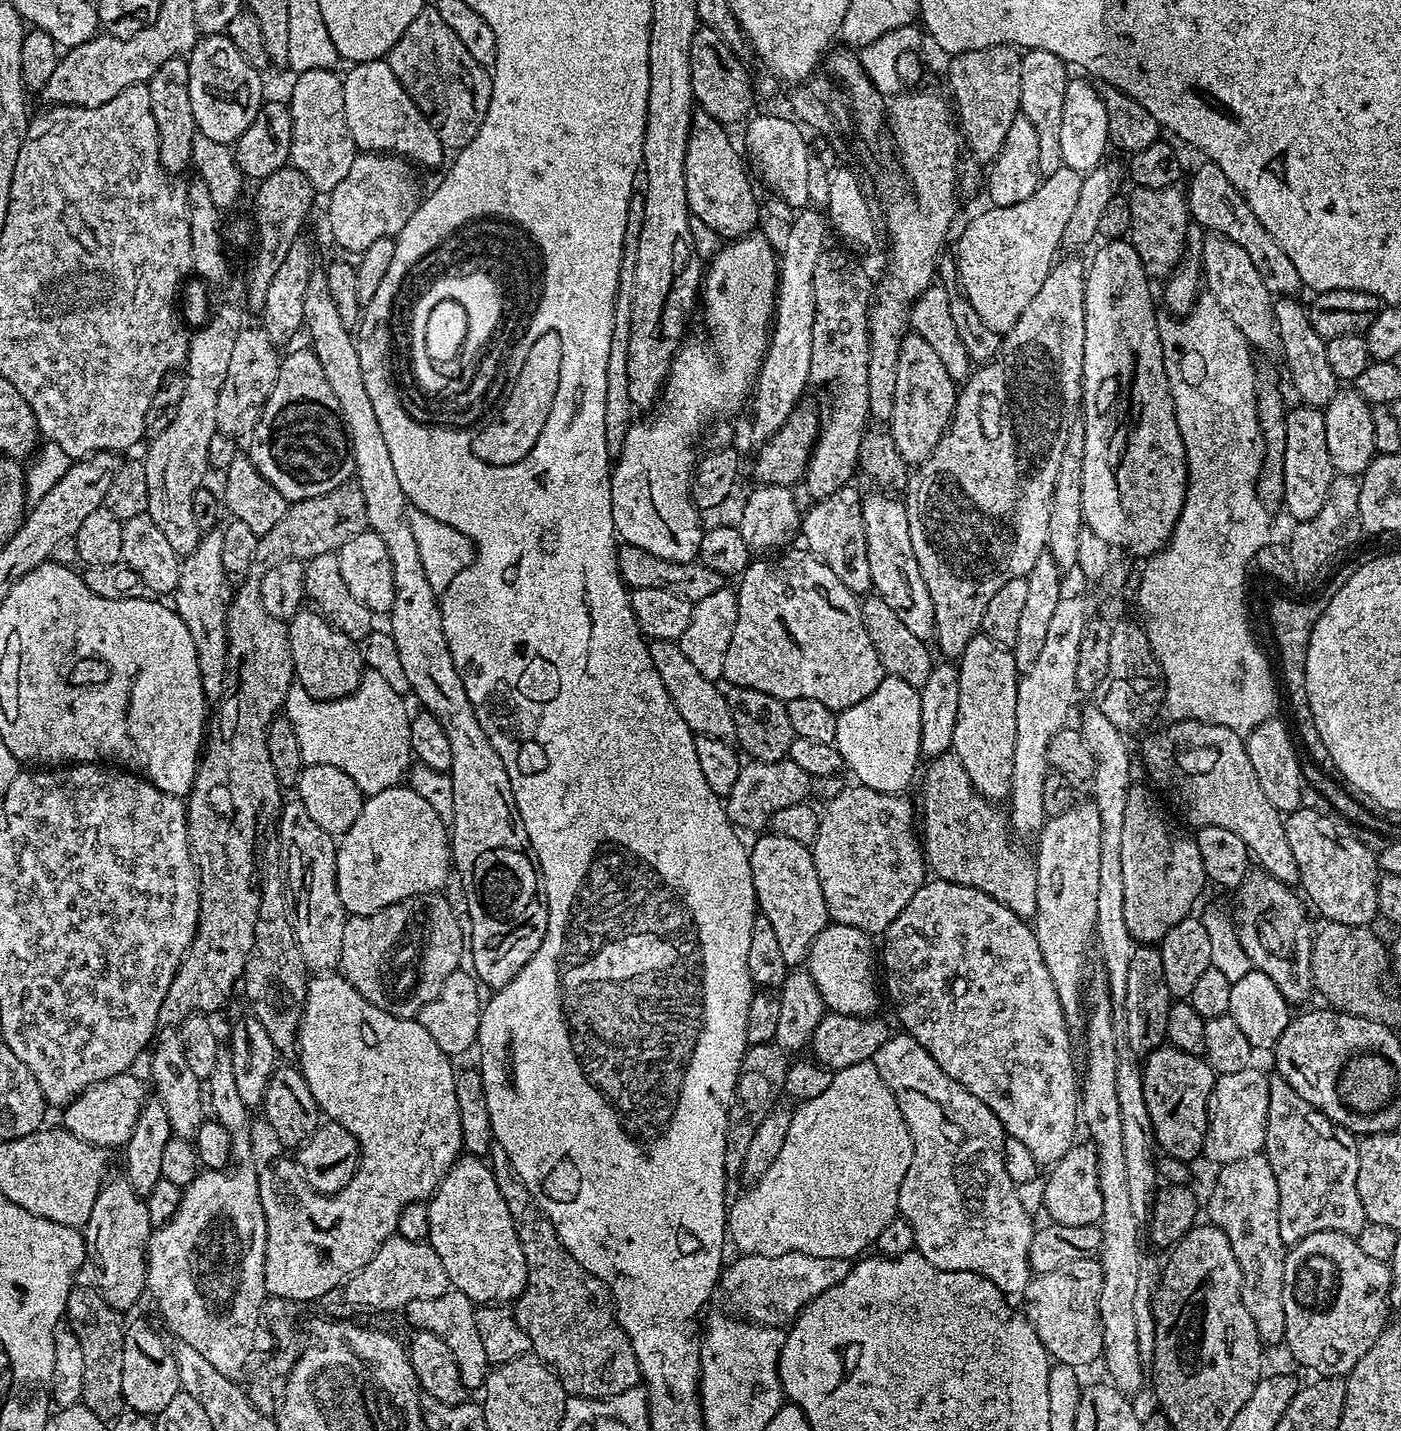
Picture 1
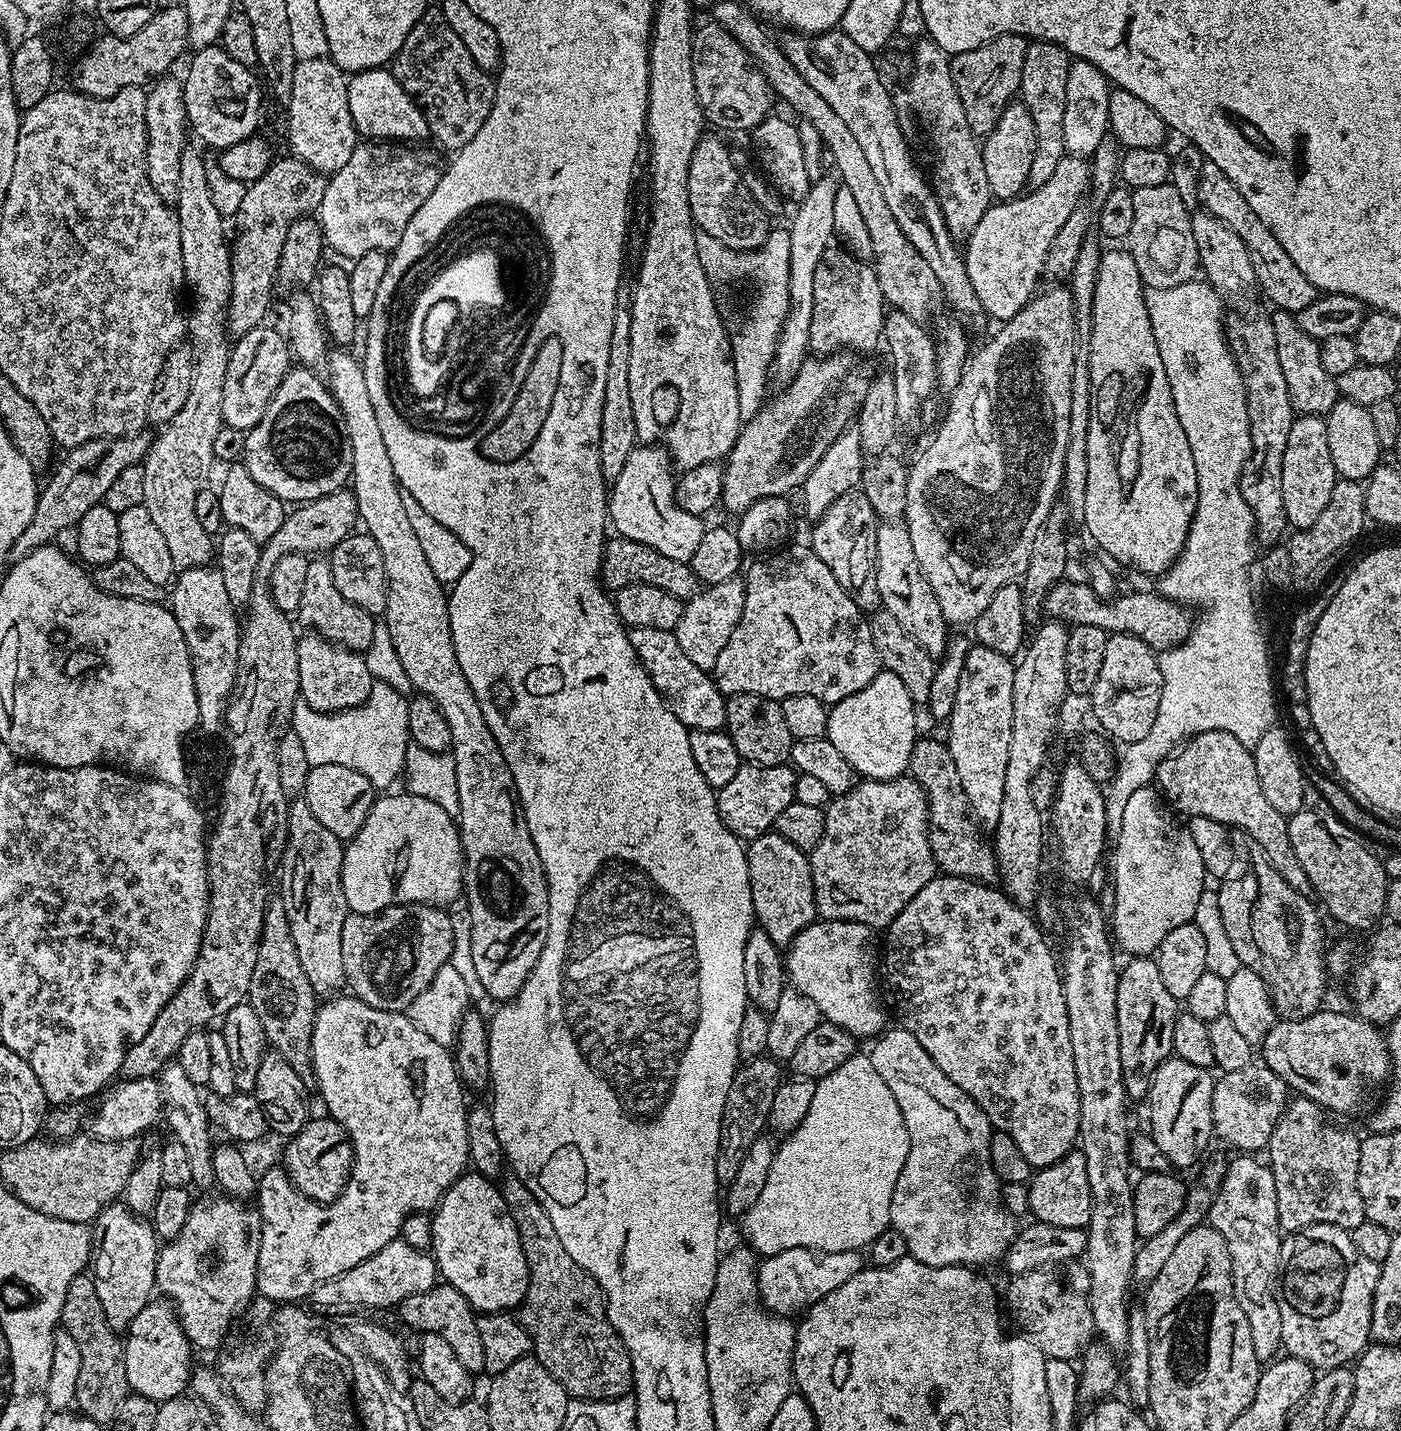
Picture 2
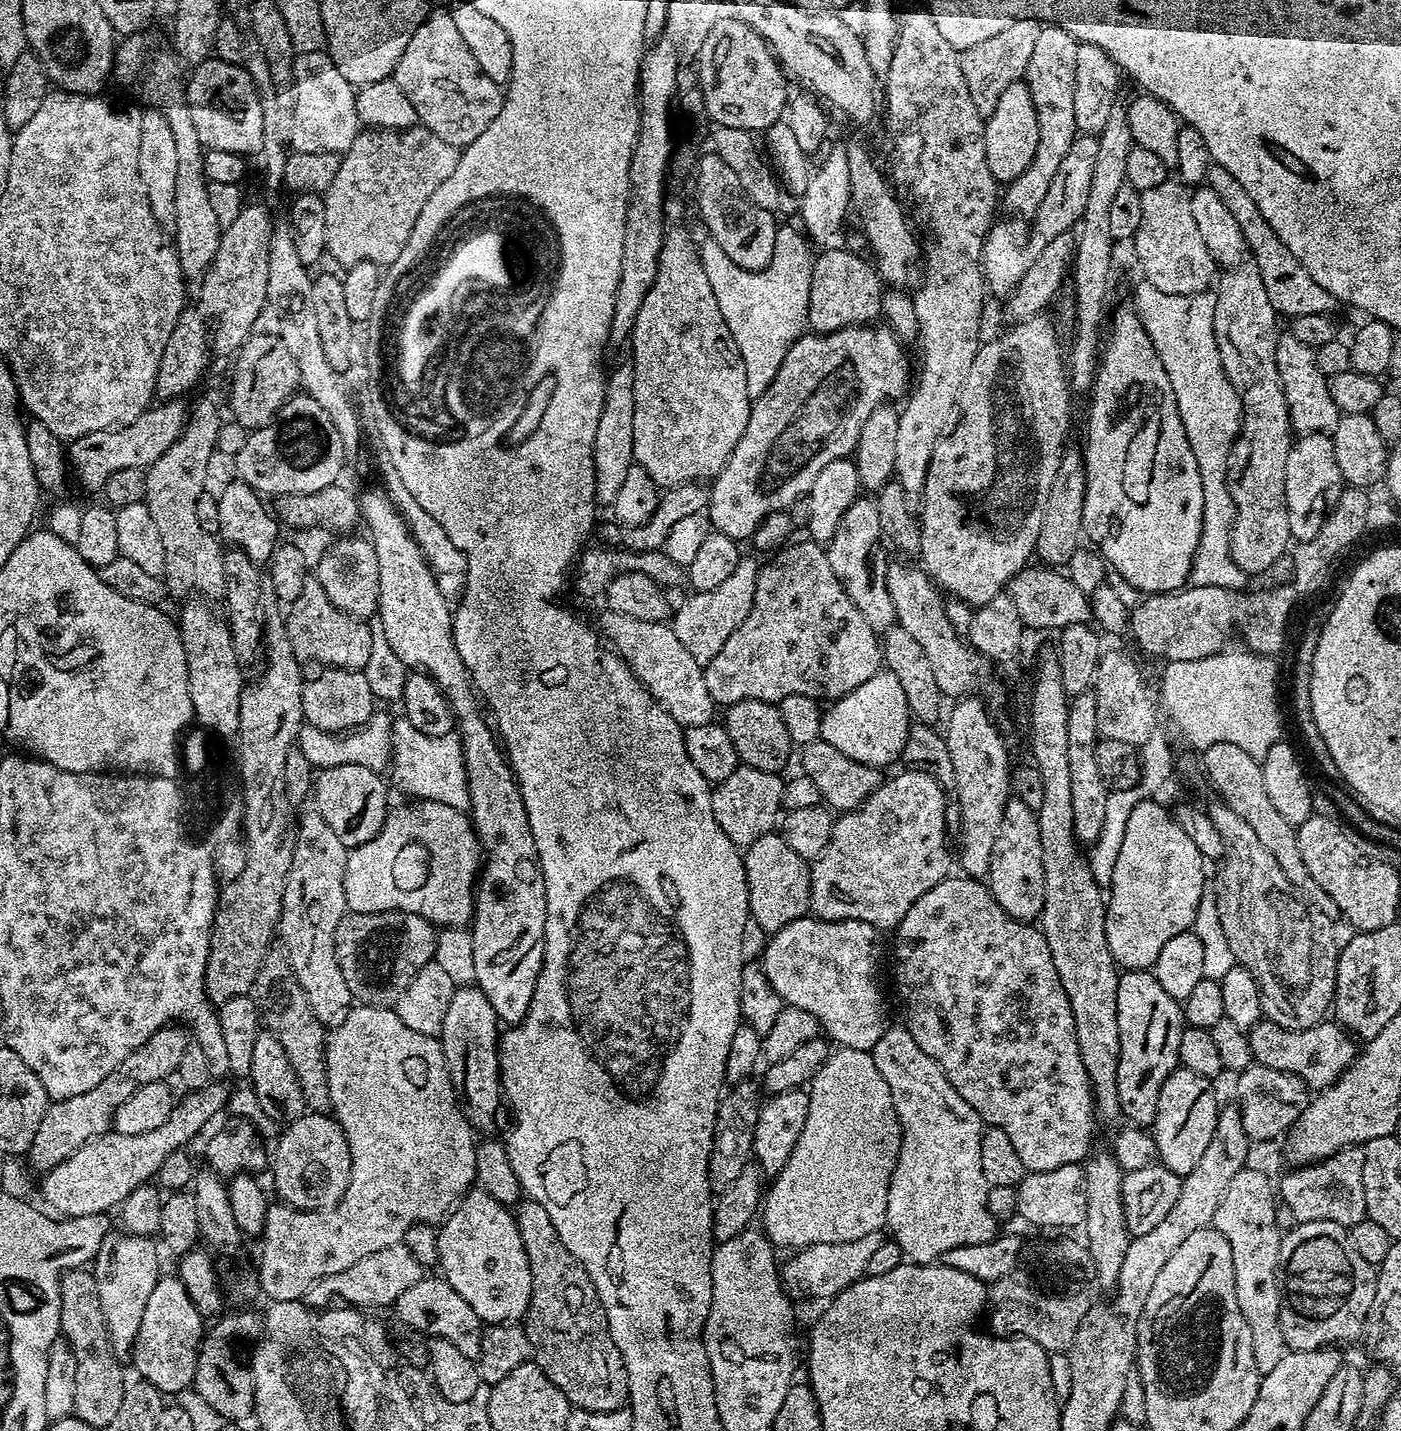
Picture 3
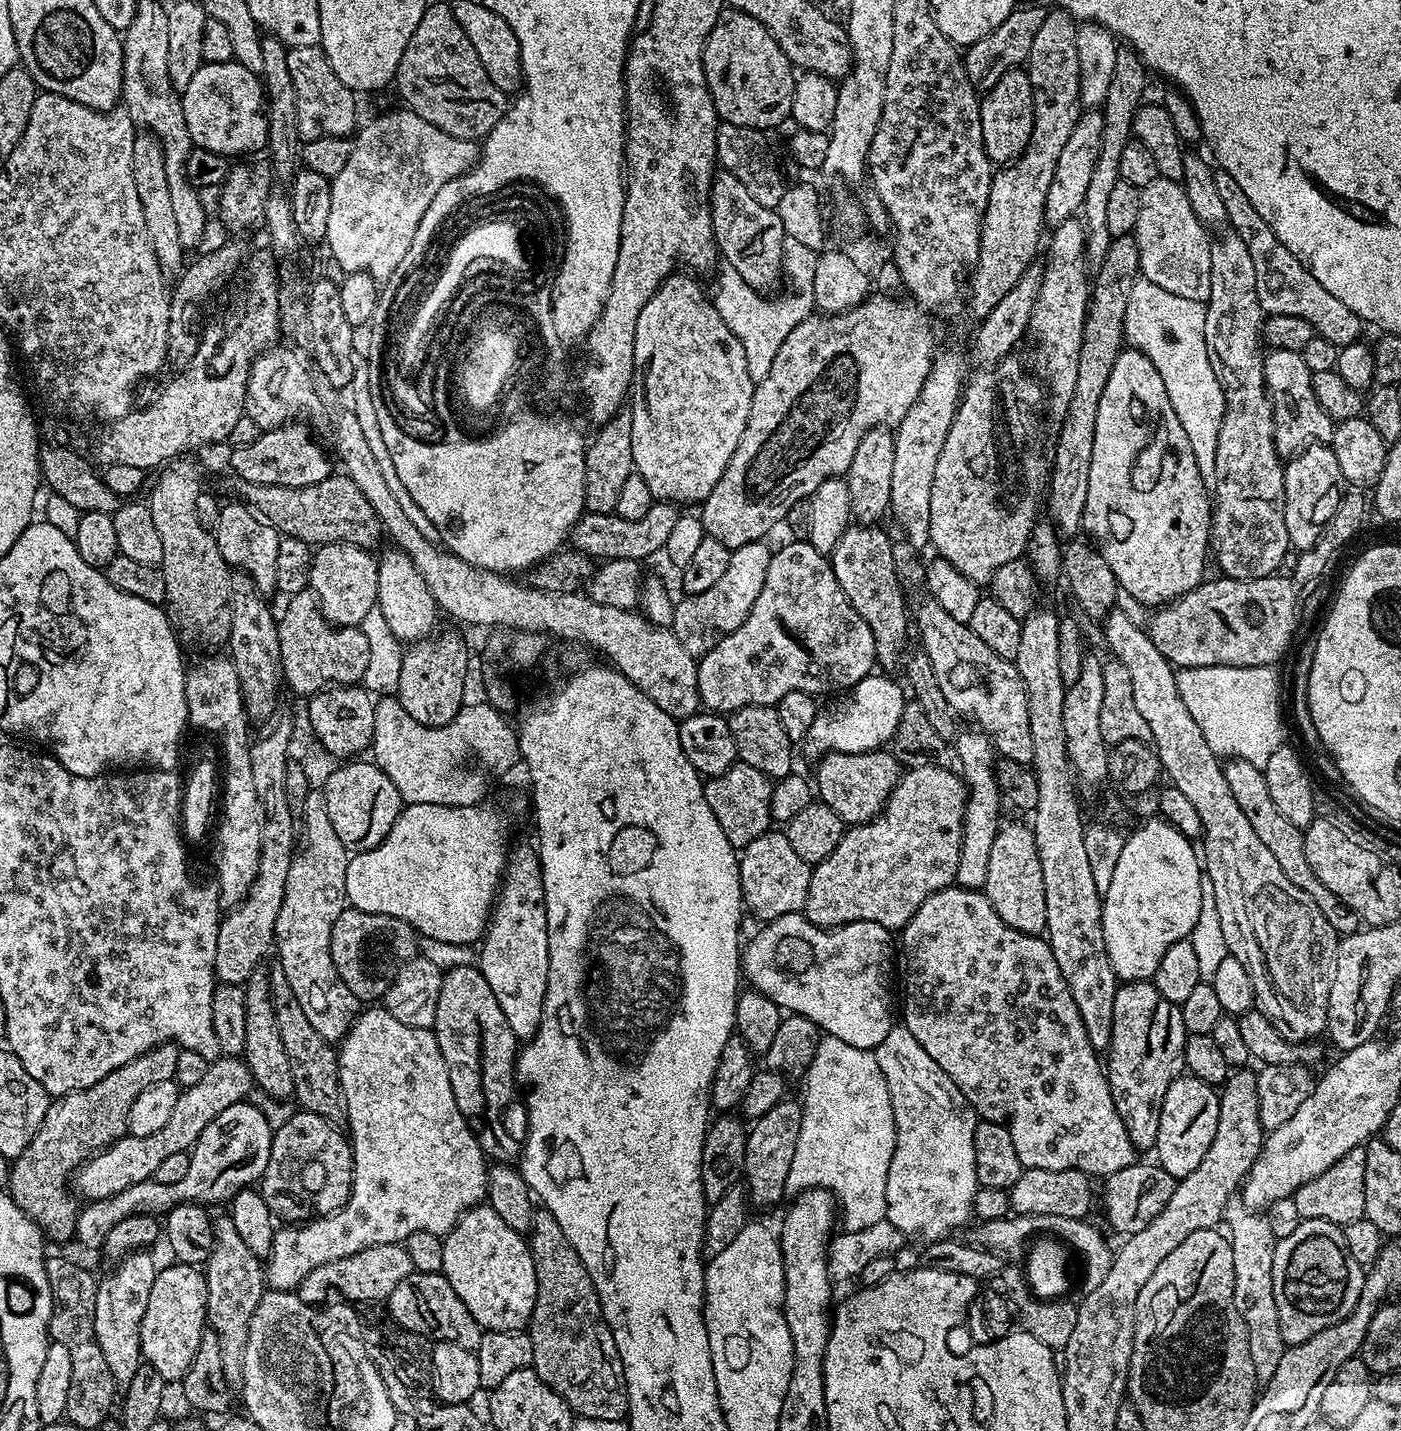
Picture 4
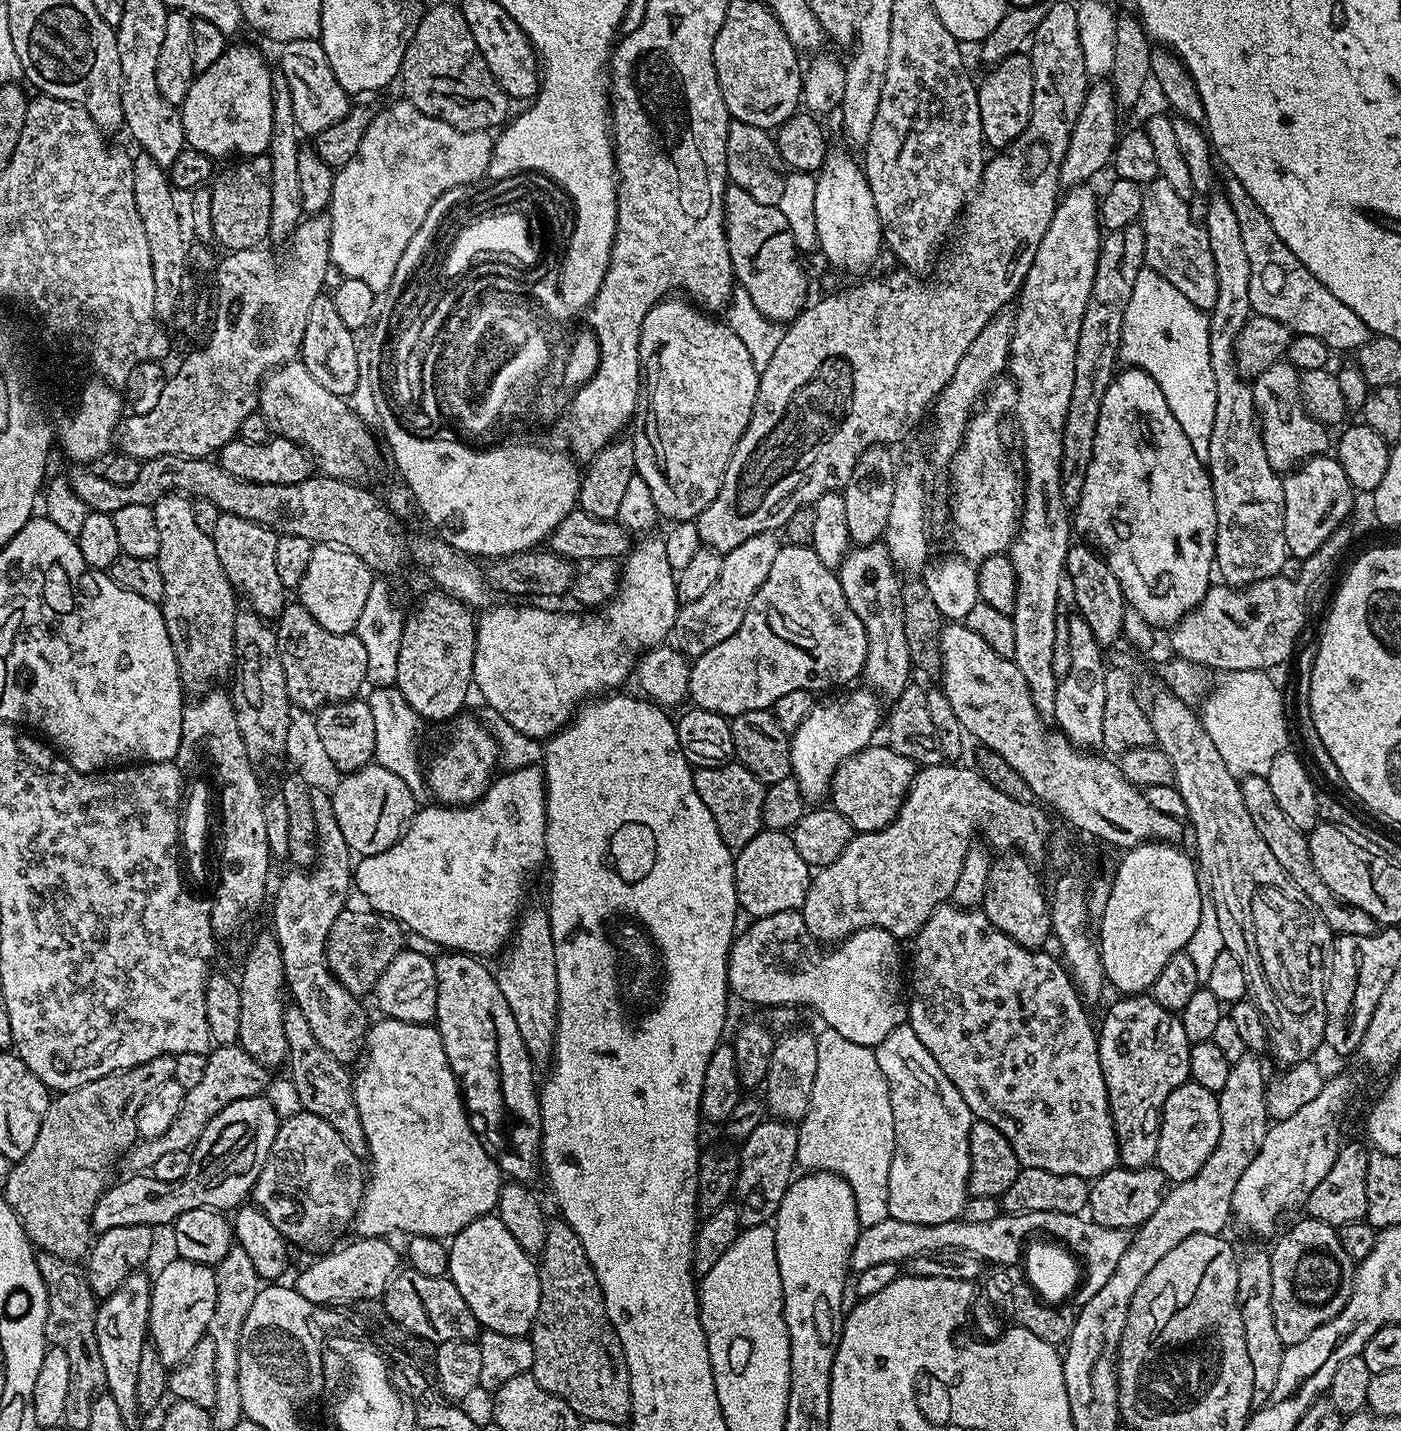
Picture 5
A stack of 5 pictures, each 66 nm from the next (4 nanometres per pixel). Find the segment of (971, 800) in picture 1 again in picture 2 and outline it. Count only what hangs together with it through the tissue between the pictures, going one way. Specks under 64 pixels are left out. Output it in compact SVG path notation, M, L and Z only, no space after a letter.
M917 739L912 751L912 762L910 765L910 776L920 783L928 797L928 837L930 838L930 850L932 857L936 859L936 867L941 873L950 876L966 876L970 880L981 882L991 881L991 876L995 877L998 872L996 854L991 843L984 841L985 833L978 830L978 825L972 819L971 811L968 807L968 799L962 790L962 782L958 779L958 769L954 767L954 758L950 758L947 743L940 740Z

